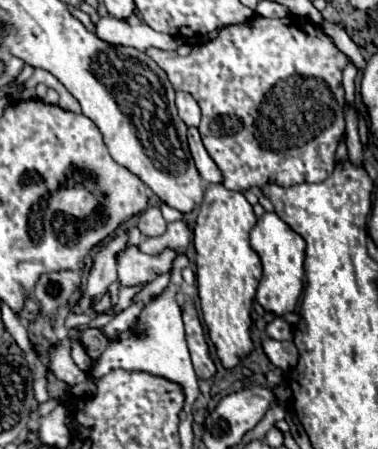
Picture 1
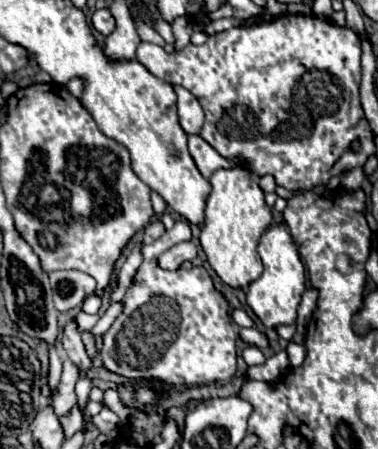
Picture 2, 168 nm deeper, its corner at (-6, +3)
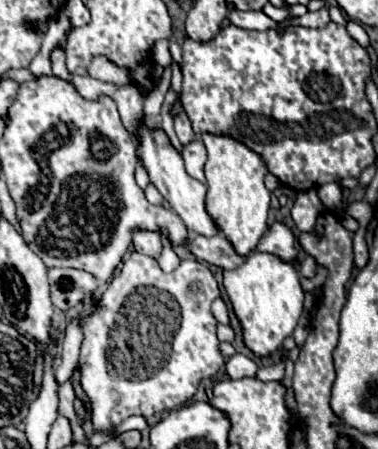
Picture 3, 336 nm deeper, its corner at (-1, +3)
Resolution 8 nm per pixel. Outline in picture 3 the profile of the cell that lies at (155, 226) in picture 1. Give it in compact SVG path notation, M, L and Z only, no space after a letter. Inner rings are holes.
M135 232L133 234L133 248L137 250L137 252L141 252L141 254L147 254L147 256L151 256L151 258L159 258L159 254L161 254L161 248L163 248L163 244L161 244L161 238L159 238L159 234L155 234L155 232Z

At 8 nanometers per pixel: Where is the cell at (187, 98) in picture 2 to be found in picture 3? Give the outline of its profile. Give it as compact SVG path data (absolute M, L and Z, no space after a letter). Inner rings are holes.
M181 112L181 114L175 118L175 132L177 132L177 136L179 136L179 140L181 140L183 146L189 144L191 140L195 140L195 132L193 132L191 122L189 122L189 118L185 116L185 112Z

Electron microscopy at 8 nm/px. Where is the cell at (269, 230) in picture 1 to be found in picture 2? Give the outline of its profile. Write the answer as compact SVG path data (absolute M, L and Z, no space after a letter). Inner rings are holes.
M272 224L258 242L258 254L264 264L264 272L258 280L254 280L248 290L246 298L254 314L264 322L266 328L276 328L280 324L294 324L296 322L296 308L300 298L306 290L306 270L300 260L300 248L288 228L280 224Z

